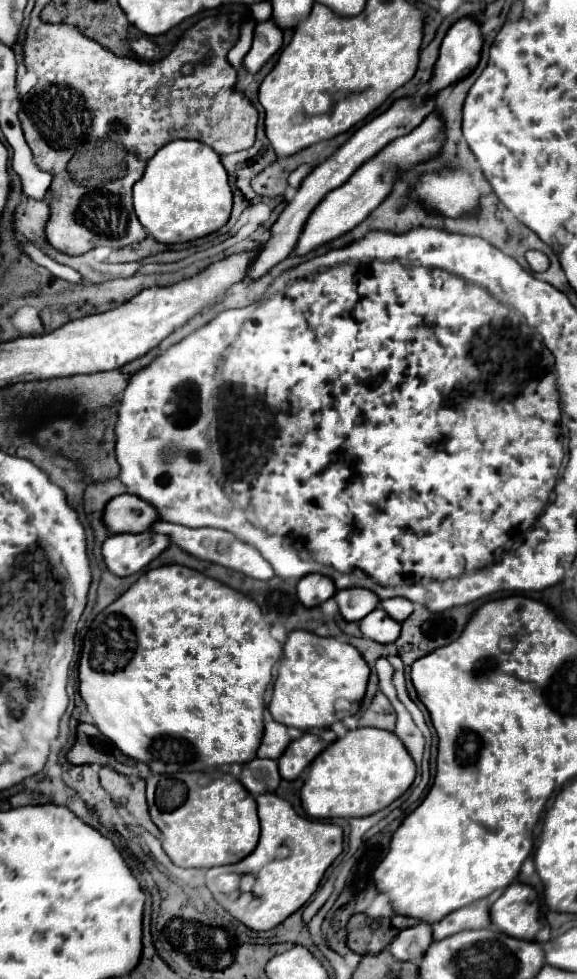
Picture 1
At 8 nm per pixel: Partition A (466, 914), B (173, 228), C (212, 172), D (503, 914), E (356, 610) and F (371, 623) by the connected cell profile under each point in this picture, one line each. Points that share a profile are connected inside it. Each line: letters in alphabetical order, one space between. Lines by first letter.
A
B C
D
E
F

